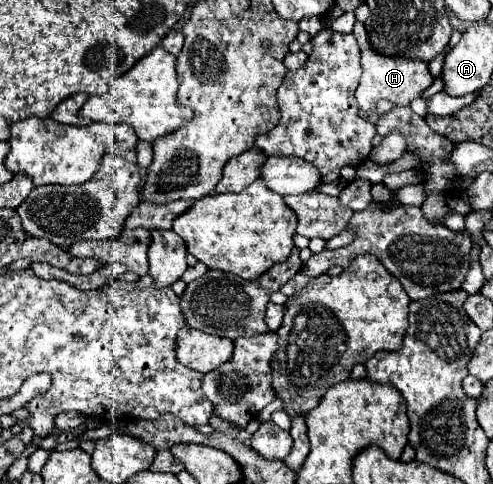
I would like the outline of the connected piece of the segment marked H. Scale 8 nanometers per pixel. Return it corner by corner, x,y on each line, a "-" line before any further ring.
356,23
352,33
354,33
354,37
360,45
360,51
362,51
362,59
360,59
362,77
360,77
360,85
356,89
356,101
358,101
360,111
374,109
380,99
388,99
394,105
408,105
412,99
420,97
420,93
426,87
430,87
434,83
434,77
432,77
426,61
406,59
406,57
390,57
390,55
384,55
380,51
376,51
370,43
370,37
368,37
368,31
366,31
364,23

